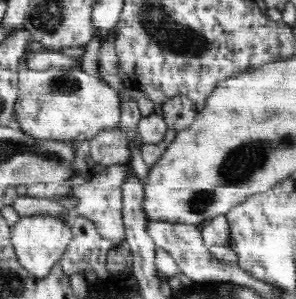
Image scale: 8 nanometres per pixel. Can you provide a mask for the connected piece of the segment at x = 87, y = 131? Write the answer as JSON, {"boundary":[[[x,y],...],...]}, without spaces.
{"boundary":[[[50,67],[48,70],[36,70],[32,68],[20,69],[19,92],[16,110],[19,112],[18,121],[22,129],[30,133],[31,138],[58,138],[78,139],[78,142],[95,137],[118,127],[122,110],[122,94],[116,88],[112,88],[107,81],[100,76],[92,76],[88,72],[80,70],[64,70],[59,67]]]}

